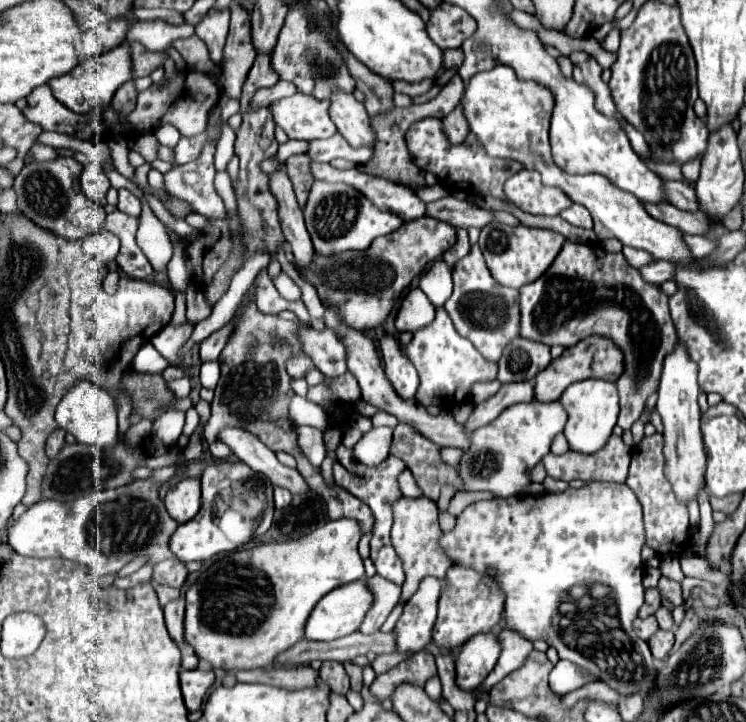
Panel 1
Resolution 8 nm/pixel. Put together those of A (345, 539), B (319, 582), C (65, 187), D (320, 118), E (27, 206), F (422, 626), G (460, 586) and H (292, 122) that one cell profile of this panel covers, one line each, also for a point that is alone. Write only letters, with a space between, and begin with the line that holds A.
A B
C E
D H
F
G

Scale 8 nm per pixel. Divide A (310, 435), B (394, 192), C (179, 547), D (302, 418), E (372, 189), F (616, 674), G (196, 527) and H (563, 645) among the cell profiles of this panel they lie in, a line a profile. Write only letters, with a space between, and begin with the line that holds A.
A
B E
C G
D
F H

